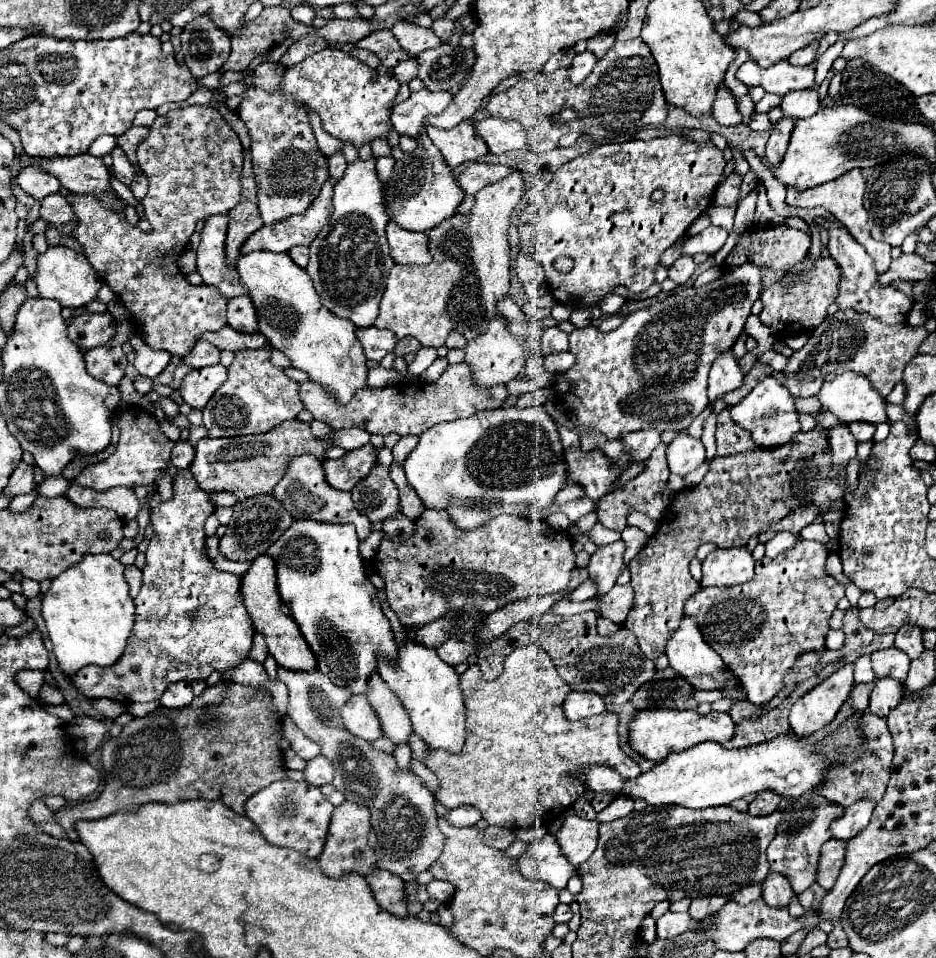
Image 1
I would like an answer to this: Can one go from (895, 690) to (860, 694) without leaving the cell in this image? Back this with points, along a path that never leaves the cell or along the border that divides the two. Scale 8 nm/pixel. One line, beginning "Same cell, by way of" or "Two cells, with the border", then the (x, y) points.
Two cells, with the border (867, 711), (869, 708), (870, 696), (874, 689), (874, 683)

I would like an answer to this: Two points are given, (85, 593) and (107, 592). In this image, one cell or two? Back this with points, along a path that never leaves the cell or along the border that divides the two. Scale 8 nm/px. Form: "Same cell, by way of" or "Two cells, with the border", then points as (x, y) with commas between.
Same cell, by way of (96, 591)

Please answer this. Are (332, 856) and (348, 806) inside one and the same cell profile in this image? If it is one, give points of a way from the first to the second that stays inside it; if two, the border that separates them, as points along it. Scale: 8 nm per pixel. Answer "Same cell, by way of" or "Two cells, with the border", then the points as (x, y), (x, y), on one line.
Same cell, by way of (340, 832)

